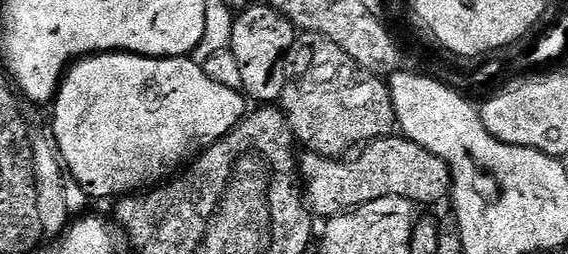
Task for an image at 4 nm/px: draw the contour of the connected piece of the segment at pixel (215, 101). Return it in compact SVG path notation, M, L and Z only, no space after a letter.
M120 51L98 53L78 60L65 75L52 106L51 132L61 149L68 176L93 197L117 199L172 178L194 155L204 154L201 153L204 149L212 150L214 143L241 124L247 113L244 100L238 90L212 81L204 68L189 57L148 58Z

